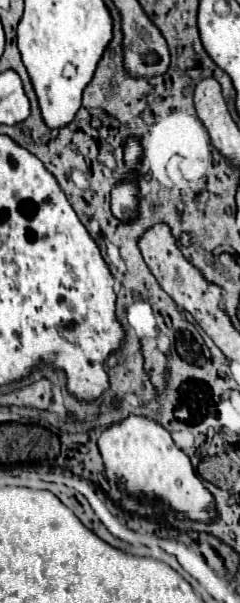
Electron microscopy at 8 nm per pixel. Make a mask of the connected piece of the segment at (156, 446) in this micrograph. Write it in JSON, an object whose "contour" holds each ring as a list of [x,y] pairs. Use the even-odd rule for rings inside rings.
{"contour":[[[129,415],[125,421],[111,425],[99,437],[99,451],[101,451],[103,463],[105,463],[107,479],[113,483],[117,479],[125,479],[127,481],[127,493],[131,497],[141,497],[141,499],[153,499],[155,497],[155,499],[167,503],[175,511],[177,519],[185,517],[185,519],[201,521],[201,523],[217,521],[217,505],[213,505],[213,493],[203,485],[203,481],[195,473],[189,457],[173,443],[169,431],[163,429],[161,425],[157,425],[153,419]]]}

